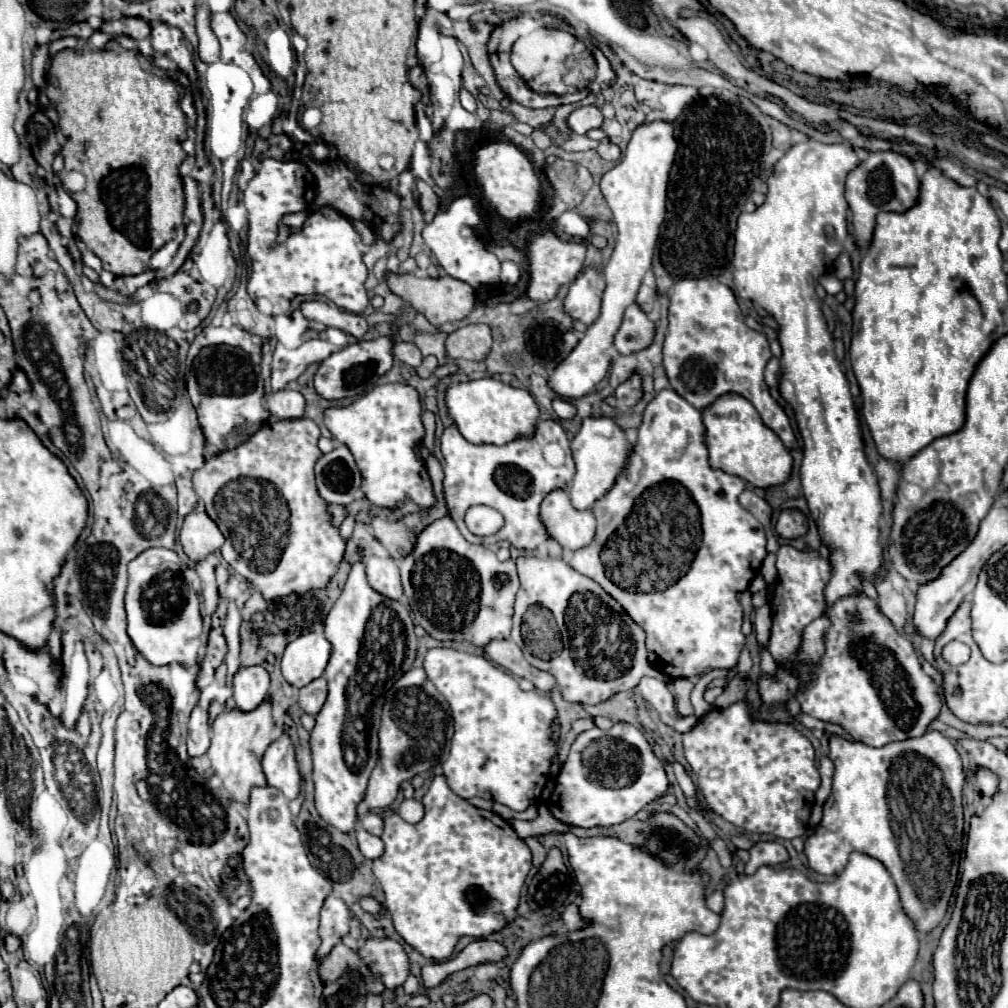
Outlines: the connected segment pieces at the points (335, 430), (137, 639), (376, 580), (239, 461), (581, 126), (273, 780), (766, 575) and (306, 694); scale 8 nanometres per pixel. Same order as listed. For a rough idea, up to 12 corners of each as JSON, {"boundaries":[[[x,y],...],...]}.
{"boundaries":[[[377,385],[325,427],[371,503],[435,505],[419,393]],[[175,551],[129,563],[127,635],[151,665],[195,665],[199,597]],[[369,557],[367,579],[375,591],[401,599],[399,567],[391,557]],[[311,419],[271,421],[191,479],[265,599],[345,553]],[[595,105],[569,115],[569,127],[585,135],[599,129],[603,115]],[[281,735],[263,755],[263,771],[271,787],[289,801],[299,795],[295,749]],[[775,555],[765,557],[759,575],[767,585],[777,579]],[[319,677],[299,691],[299,707],[317,715],[327,699],[327,681]]]}

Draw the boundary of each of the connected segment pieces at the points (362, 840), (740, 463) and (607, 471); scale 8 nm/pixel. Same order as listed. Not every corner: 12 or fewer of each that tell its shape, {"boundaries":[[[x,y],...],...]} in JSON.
{"boundaries":[[[363,829],[357,831],[359,851],[367,859],[383,853],[383,841]],[[747,399],[701,411],[709,465],[781,485],[791,455]],[[589,417],[573,437],[573,507],[615,485],[631,445],[611,417]]]}

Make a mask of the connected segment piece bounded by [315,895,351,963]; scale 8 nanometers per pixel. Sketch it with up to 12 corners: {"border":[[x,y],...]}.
{"border":[[329,895],[321,909],[319,963],[349,933],[351,911]]}

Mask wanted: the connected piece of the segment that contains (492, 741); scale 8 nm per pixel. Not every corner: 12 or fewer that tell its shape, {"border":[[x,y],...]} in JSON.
{"border":[[429,649],[451,705],[451,789],[525,811],[553,701],[481,655]]}

